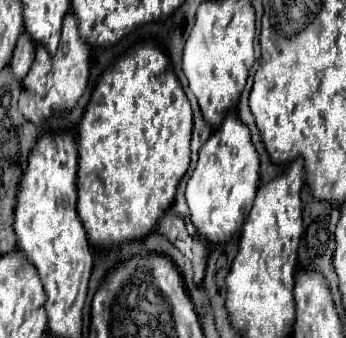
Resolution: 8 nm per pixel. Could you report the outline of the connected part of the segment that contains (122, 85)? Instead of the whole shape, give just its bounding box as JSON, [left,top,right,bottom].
[77,41,193,247]

